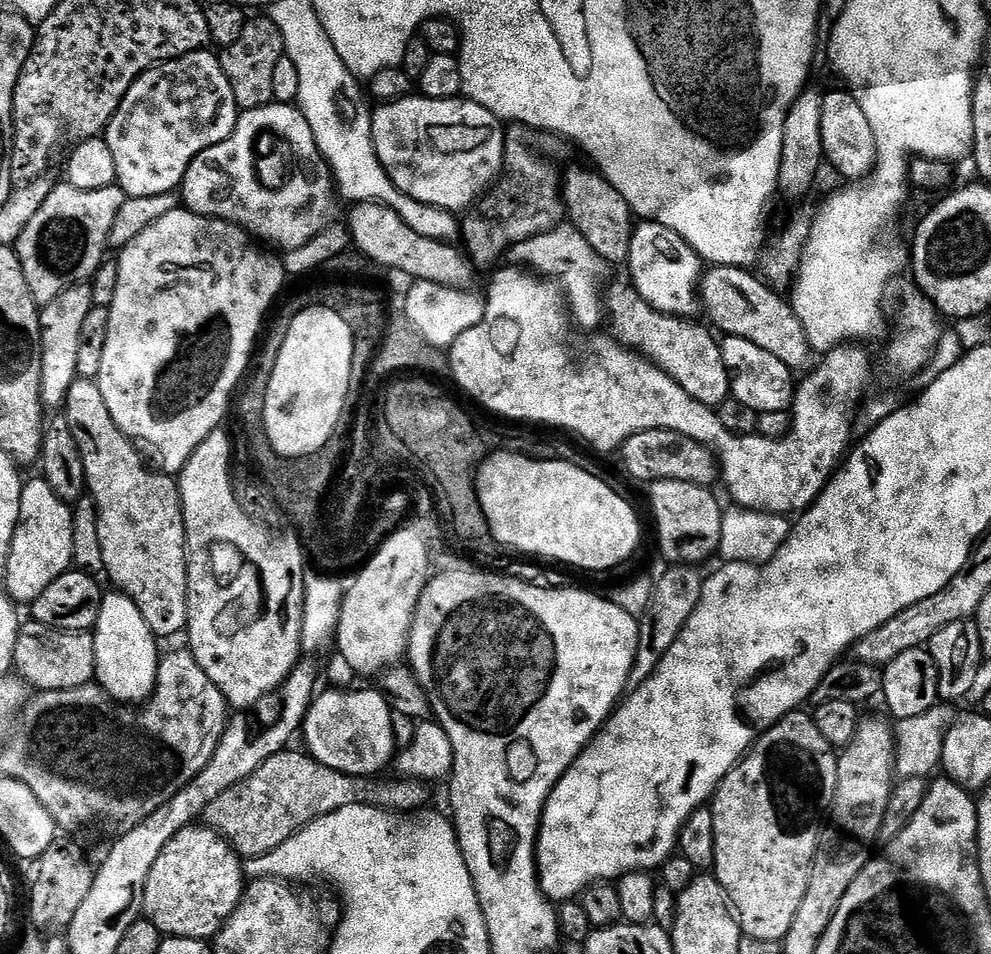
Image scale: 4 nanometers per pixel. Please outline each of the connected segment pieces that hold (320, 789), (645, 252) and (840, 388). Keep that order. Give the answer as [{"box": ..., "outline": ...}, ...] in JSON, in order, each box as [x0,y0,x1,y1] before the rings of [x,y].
[{"box":[203,750,433,857],"outline":[[[285,750],[274,754],[268,761],[262,762],[258,770],[254,770],[245,780],[239,780],[230,790],[223,794],[206,809],[203,819],[207,827],[215,828],[241,857],[264,856],[267,857],[282,842],[286,842],[291,836],[296,835],[301,828],[314,823],[318,818],[330,814],[334,810],[342,810],[351,804],[373,803],[378,808],[383,808],[393,814],[400,812],[416,812],[424,808],[432,800],[433,785],[427,780],[414,780],[411,778],[395,778],[396,780],[377,779],[376,785],[368,778],[347,776],[344,772],[330,770],[330,766],[322,766],[311,756],[303,751],[292,752]]]},{"box":[626,220,702,318],"outline":[[[653,220],[637,223],[632,229],[632,240],[628,243],[626,267],[632,271],[631,287],[654,310],[685,318],[695,317],[695,312],[701,311],[698,285],[702,279],[702,261],[683,238],[674,234],[674,230]]]},{"box":[718,346,872,514],"outline":[[[836,346],[832,353],[820,364],[813,376],[799,381],[791,405],[792,429],[781,440],[771,440],[768,436],[744,436],[736,444],[736,452],[724,452],[718,456],[722,465],[722,480],[728,483],[728,492],[741,508],[756,509],[758,512],[781,514],[803,513],[815,504],[820,493],[828,487],[834,473],[841,467],[853,439],[852,426],[856,412],[869,391],[868,379],[872,368],[868,356],[860,346]]]}]

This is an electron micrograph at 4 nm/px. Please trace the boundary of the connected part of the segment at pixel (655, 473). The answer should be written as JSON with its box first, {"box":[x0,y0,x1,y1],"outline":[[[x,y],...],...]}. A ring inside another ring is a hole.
{"box":[619,428,718,486],"outline":[[[664,428],[634,434],[626,443],[619,446],[619,456],[625,470],[636,480],[648,480],[647,482],[681,480],[708,486],[713,483],[711,480],[715,476],[717,479],[718,476],[713,453],[705,445],[677,432],[667,432]],[[712,460],[714,465],[712,465]]]}

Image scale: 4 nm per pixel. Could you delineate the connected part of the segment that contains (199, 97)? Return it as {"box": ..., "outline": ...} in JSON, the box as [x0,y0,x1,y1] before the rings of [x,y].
{"box":[106,51,238,198],"outline":[[[208,51],[191,52],[165,60],[132,80],[130,90],[122,98],[106,129],[110,154],[114,154],[116,184],[124,191],[125,197],[146,198],[148,195],[175,193],[184,183],[190,162],[194,162],[202,150],[218,146],[218,142],[230,138],[238,115],[236,95],[220,64],[219,55]]]}

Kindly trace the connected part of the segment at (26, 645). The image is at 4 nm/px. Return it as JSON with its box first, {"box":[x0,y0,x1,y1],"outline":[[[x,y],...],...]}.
{"box":[12,623,96,692],"outline":[[[25,623],[16,636],[16,649],[12,658],[15,671],[33,689],[41,692],[70,690],[83,684],[91,684],[96,679],[96,659],[91,631],[63,632],[45,624]]]}

